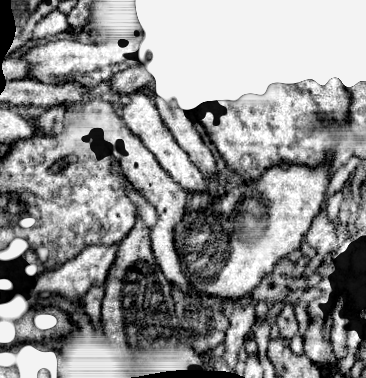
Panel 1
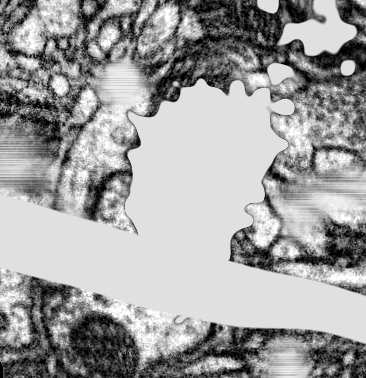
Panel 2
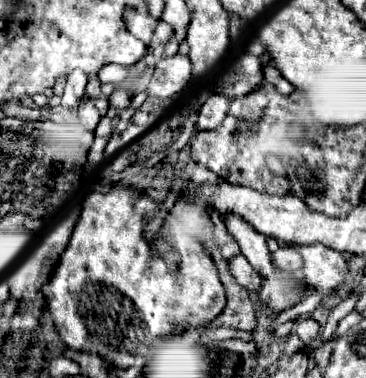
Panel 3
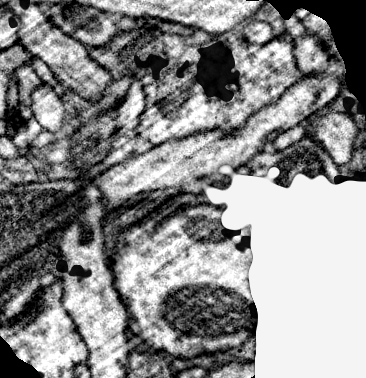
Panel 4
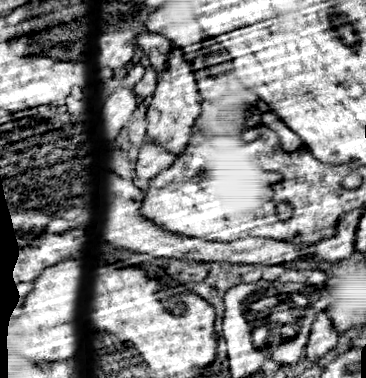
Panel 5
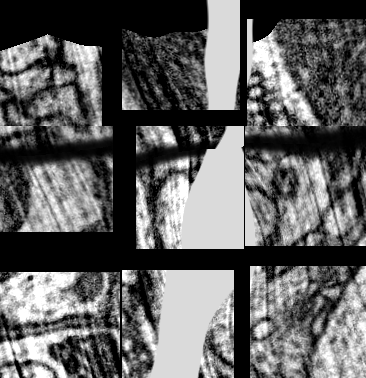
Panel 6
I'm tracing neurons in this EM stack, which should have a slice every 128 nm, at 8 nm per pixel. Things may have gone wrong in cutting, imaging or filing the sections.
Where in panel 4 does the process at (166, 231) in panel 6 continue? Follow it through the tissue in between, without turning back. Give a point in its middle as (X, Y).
(177, 105)

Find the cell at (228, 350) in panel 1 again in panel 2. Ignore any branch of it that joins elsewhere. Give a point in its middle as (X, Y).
(160, 30)

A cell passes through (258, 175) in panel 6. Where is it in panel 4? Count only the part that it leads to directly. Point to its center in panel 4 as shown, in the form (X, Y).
(131, 111)

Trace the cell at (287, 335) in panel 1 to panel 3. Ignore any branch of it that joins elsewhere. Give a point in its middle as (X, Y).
(112, 73)

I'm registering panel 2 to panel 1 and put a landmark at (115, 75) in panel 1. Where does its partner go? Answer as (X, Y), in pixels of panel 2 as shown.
(280, 262)

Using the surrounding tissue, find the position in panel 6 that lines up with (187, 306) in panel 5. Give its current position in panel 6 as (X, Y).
(93, 281)

